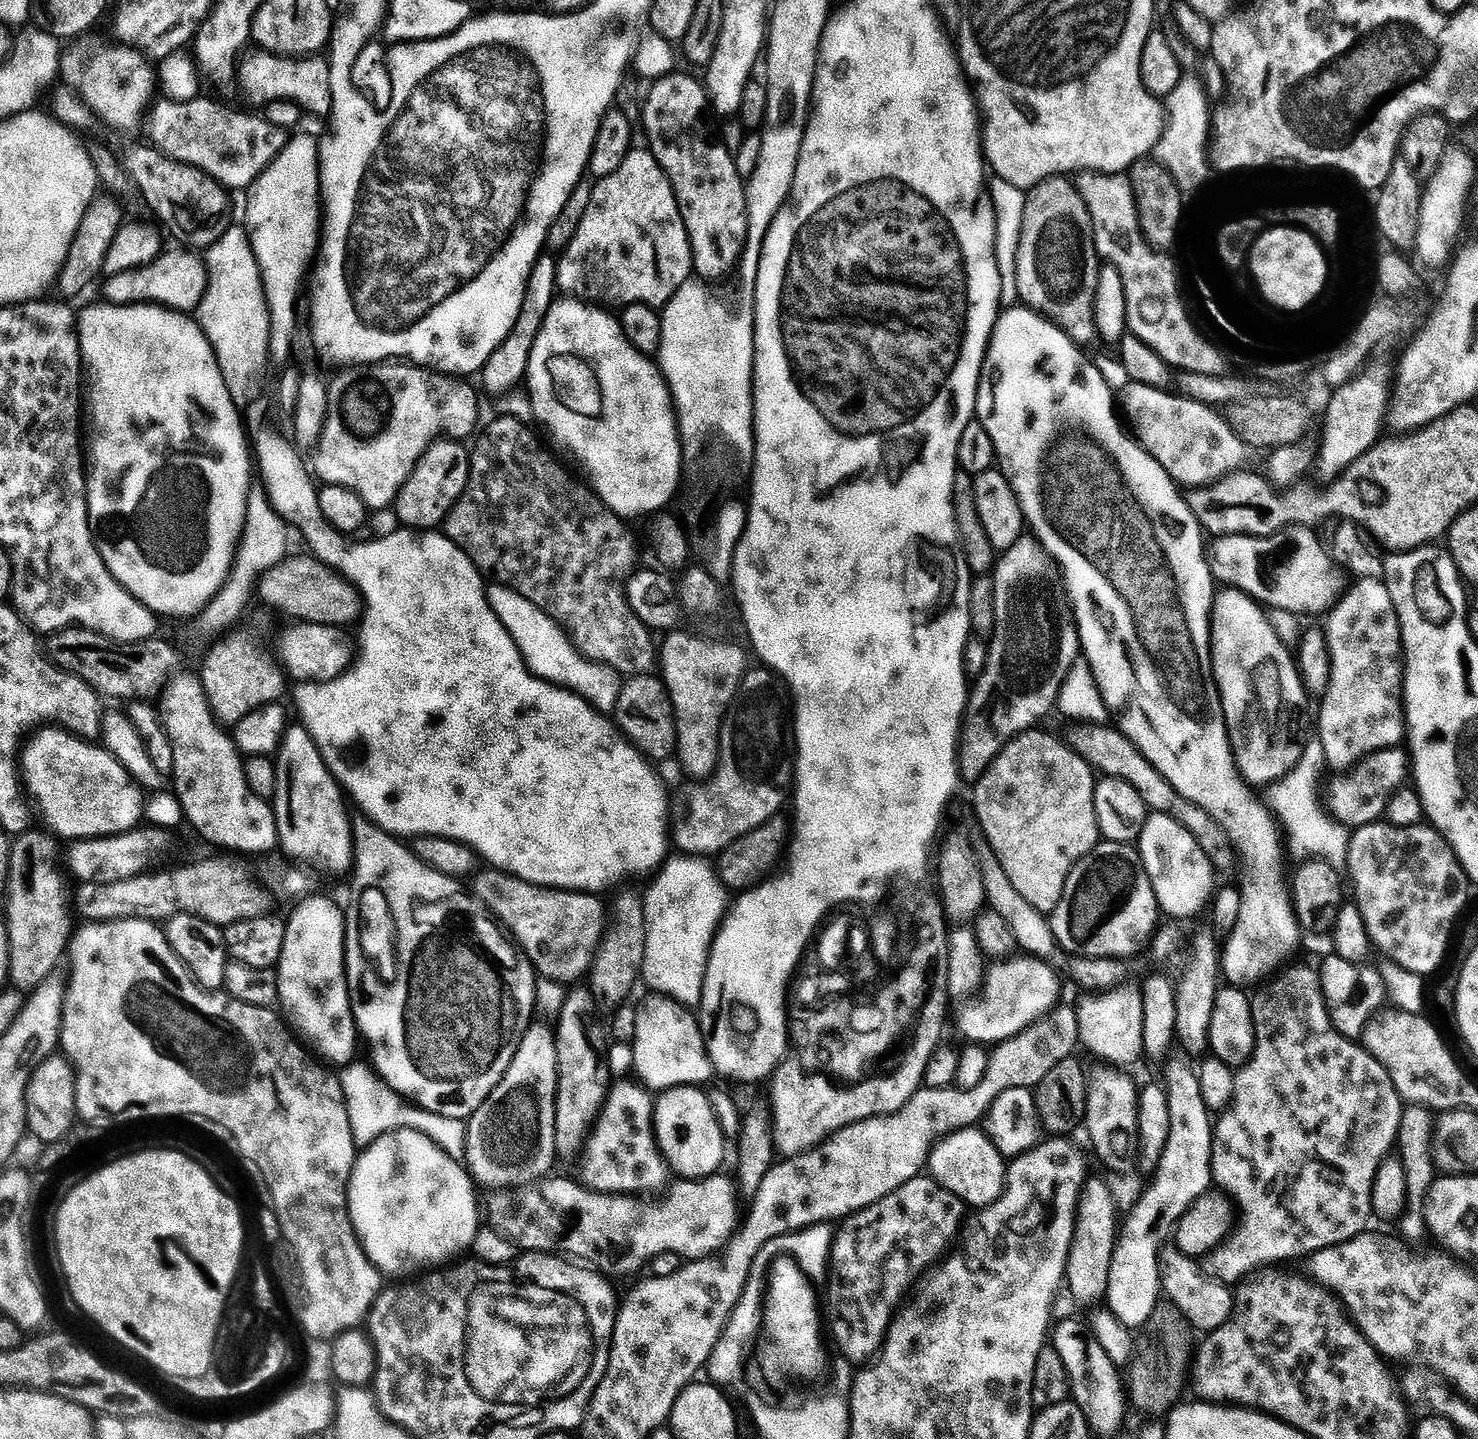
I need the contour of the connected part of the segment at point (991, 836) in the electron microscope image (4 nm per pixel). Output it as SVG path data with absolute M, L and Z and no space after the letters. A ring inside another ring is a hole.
M1031 730L1024 732L1021 736L1016 736L1010 741L1000 753L994 758L994 762L986 770L986 774L982 774L982 778L975 781L976 788L976 820L980 823L980 828L984 831L984 836L988 839L991 851L996 856L998 862L1006 872L1006 877L1010 878L1011 885L1018 890L1022 897L1026 898L1026 902L1030 902L1032 906L1043 914L1051 914L1058 902L1062 898L1062 890L1066 890L1066 878L1070 878L1070 870L1082 858L1086 858L1086 854L1090 854L1101 843L1102 837L1099 828L1098 818L1094 810L1094 790L1098 779L1097 773L1088 763L1077 754L1076 749L1067 743L1055 740L1048 732L1040 732L1042 730Z

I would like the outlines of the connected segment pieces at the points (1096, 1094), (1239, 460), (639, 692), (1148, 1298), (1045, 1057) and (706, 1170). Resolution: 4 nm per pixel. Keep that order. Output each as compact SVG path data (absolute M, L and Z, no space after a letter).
M1111 1066L1101 1067L1101 1072L1092 1072L1088 1084L1088 1114L1086 1117L1086 1125L1088 1124L1088 1136L1092 1139L1092 1148L1096 1151L1096 1156L1109 1168L1112 1172L1132 1172L1136 1168L1136 1156L1138 1160L1138 1153L1140 1152L1140 1127L1138 1126L1138 1106L1140 1105L1140 1094L1138 1091L1138 1084L1132 1080L1127 1080L1123 1071L1117 1070Z
M1130 382L1127 387L1123 391L1121 391L1120 394L1120 404L1121 407L1132 416L1136 418L1136 422L1138 424L1138 440L1141 444L1141 447L1144 447L1147 452L1156 460L1158 463L1162 466L1164 470L1168 474L1170 474L1173 481L1177 483L1177 485L1180 485L1184 488L1197 488L1197 487L1207 487L1209 484L1215 484L1217 481L1223 479L1223 477L1228 476L1231 472L1237 472L1239 471L1245 464L1244 458L1246 454L1248 454L1247 447L1244 443L1244 440L1241 439L1238 431L1231 425L1230 420L1222 413L1220 415L1220 412L1217 409L1214 409L1213 407L1206 406L1202 403L1197 403L1195 401L1192 401L1187 396L1176 396L1174 394L1170 394L1171 391L1160 389L1160 388L1154 388L1154 387L1148 387L1146 385L1142 385L1140 383L1136 382Z
M654 674L629 677L622 685L614 722L621 735L639 749L642 756L658 764L676 753L677 724L673 702L663 679Z
M1173 1055L1167 1061L1164 1068L1162 1083L1168 1090L1170 1102L1170 1138L1164 1147L1164 1153L1160 1155L1159 1163L1155 1165L1156 1177L1152 1185L1140 1196L1140 1204L1132 1208L1128 1221L1123 1221L1116 1238L1114 1258L1110 1262L1110 1278L1108 1279L1108 1291L1106 1293L1107 1307L1129 1330L1137 1330L1149 1323L1156 1309L1161 1303L1162 1289L1160 1283L1159 1254L1164 1246L1173 1239L1176 1223L1190 1210L1190 1206L1199 1196L1205 1195L1213 1187L1212 1178L1212 1137L1214 1135L1214 1120L1209 1108L1202 1098L1202 1089L1199 1086L1197 1069L1192 1068L1193 1061L1187 1055Z
M1057 1006L1047 1015L1040 1017L1035 1024L1022 1029L1018 1035L1000 1041L991 1049L986 1066L986 1078L982 1078L982 1082L978 1082L974 1090L967 1092L955 1086L949 1088L922 1086L912 1095L910 1102L906 1102L906 1106L890 1113L888 1120L904 1120L904 1116L908 1116L912 1108L916 1108L920 1116L924 1116L924 1104L928 1104L928 1120L932 1120L932 1132L937 1137L947 1133L951 1128L959 1130L979 1125L987 1117L990 1106L994 1106L998 1094L1015 1088L1035 1089L1036 1085L1042 1082L1042 1078L1046 1078L1046 1074L1050 1074L1050 1070L1058 1066L1058 1062L1062 1062L1077 1051L1075 1048L1078 1048L1082 1026L1076 1013L1075 1007Z
M689 1086L659 1093L656 1100L656 1138L660 1151L677 1177L703 1180L706 1176L717 1175L724 1160L724 1135L725 1129L711 1108L707 1091Z

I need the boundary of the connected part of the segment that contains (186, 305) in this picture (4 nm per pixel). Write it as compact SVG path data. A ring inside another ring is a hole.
M186 250L180 251L184 252L161 253L154 263L146 267L109 277L104 286L103 299L120 307L152 303L185 314L195 311L207 290L208 274L205 261L199 255Z

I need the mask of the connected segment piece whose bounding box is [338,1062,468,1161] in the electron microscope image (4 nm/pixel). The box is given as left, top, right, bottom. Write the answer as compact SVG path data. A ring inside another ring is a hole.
M353 1062L339 1071L340 1085L346 1098L347 1113L350 1115L351 1133L357 1147L365 1148L388 1133L401 1130L415 1130L430 1138L450 1157L461 1161L468 1152L467 1123L458 1119L442 1118L415 1105L405 1102L395 1091L367 1064Z

